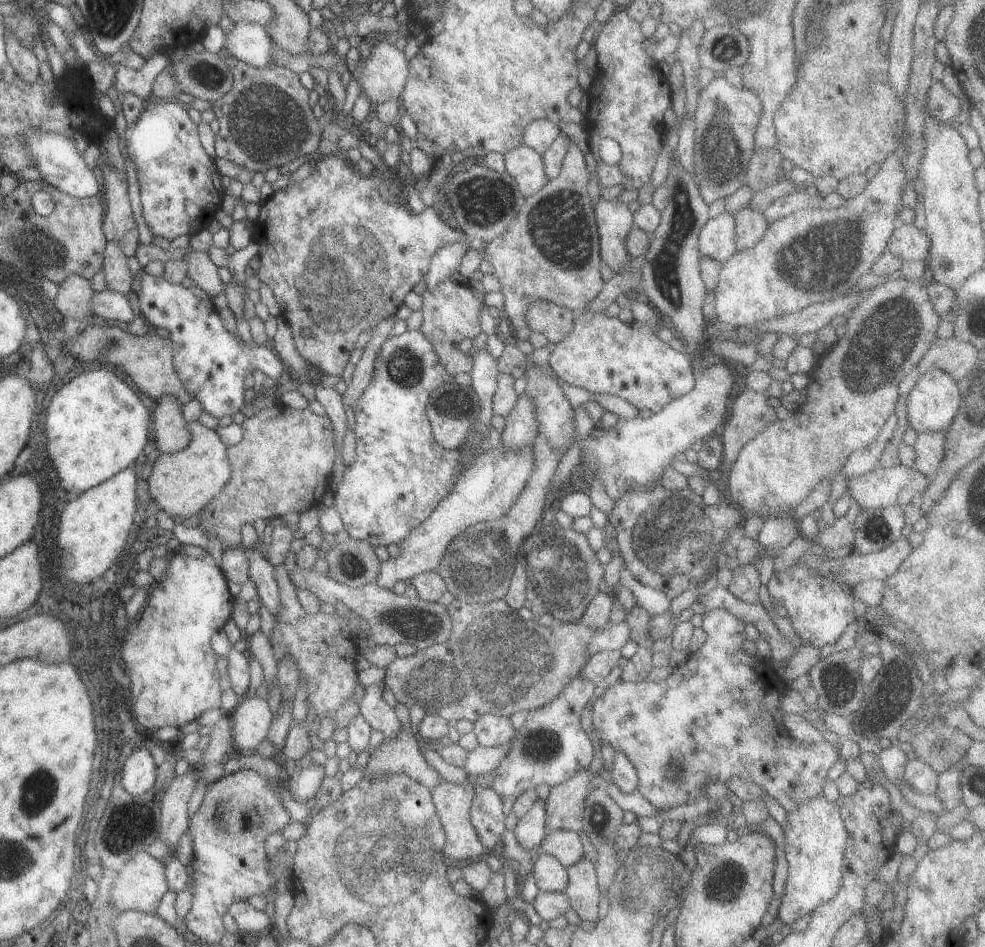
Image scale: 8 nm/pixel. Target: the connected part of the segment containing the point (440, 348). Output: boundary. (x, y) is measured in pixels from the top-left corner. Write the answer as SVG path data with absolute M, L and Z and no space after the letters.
M449 279L439 282L431 290L425 290L420 297L421 308L419 311L422 320L418 330L426 340L431 342L433 352L439 358L439 364L452 378L461 372L469 373L472 364L471 357L459 350L458 343L462 339L473 339L479 334L477 314L484 309L482 300L478 300L472 294L469 286L451 282Z

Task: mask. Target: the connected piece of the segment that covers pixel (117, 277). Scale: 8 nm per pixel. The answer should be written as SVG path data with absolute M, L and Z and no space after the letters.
M115 240L106 242L103 250L101 271L105 276L107 290L113 290L123 295L130 291L130 273L127 267L128 257L119 250Z

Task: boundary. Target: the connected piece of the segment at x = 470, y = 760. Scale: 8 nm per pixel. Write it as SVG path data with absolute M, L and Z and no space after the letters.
M510 742L499 744L499 746L483 747L476 746L471 752L467 753L461 769L465 774L482 774L492 772L509 752Z

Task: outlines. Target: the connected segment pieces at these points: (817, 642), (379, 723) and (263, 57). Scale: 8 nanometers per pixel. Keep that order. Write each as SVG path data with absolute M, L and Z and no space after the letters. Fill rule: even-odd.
M798 565L788 567L780 575L772 575L766 585L769 596L785 609L794 633L804 645L822 648L825 645L835 644L835 640L839 638L847 624L857 618L852 608L854 596L850 589L844 589L837 582L818 576L807 568ZM803 633L813 634L814 640L802 639Z
M373 684L364 689L361 700L357 703L359 714L371 731L378 731L384 739L393 738L401 726L391 709L382 699L381 686Z
M233 24L231 30L224 32L228 56L249 64L249 66L263 68L271 64L271 46L273 42L267 35L265 26L261 24Z

